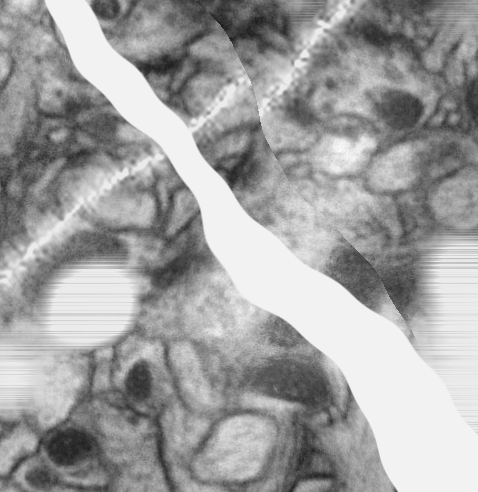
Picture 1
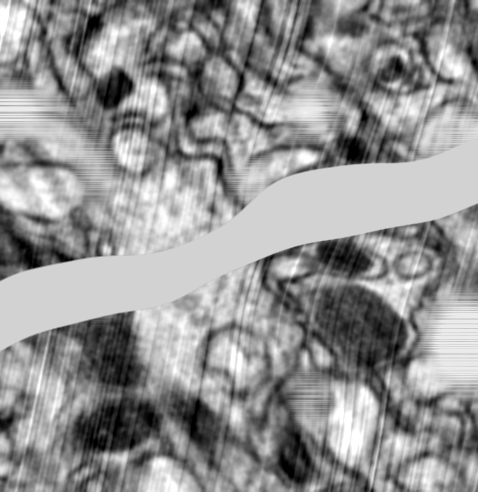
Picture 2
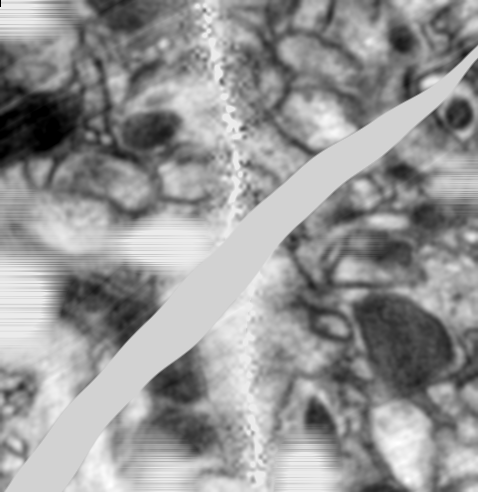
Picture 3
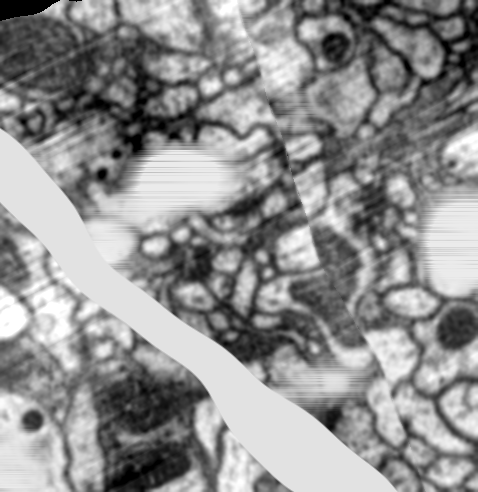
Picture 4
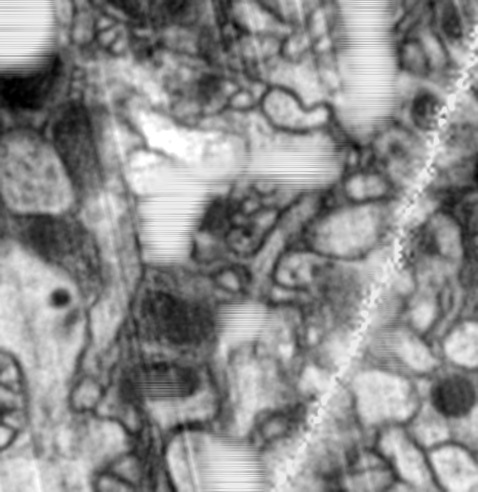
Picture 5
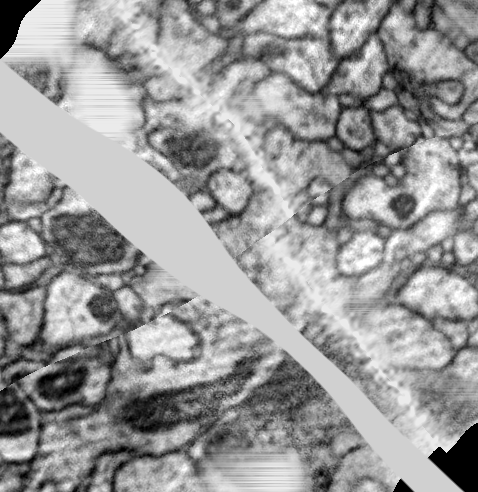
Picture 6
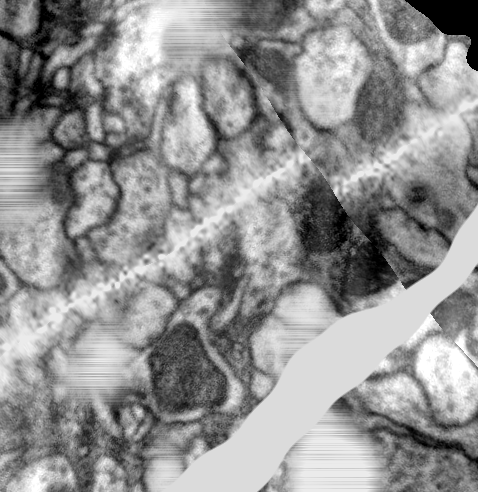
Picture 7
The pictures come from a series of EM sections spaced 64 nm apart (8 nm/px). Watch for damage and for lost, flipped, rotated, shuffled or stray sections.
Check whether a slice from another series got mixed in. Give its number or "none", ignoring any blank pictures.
none

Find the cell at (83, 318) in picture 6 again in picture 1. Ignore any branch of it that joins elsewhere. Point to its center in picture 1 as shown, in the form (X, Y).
(56, 378)

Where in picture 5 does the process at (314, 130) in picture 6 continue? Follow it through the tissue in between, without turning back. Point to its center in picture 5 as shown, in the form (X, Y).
(283, 108)

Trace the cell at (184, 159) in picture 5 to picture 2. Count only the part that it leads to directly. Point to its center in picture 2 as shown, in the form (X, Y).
(132, 150)

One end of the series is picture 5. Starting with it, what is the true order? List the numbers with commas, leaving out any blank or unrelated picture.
5, 4, 7, 1, 3, 2, 6

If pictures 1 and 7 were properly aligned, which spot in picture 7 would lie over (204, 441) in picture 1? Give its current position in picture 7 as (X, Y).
(429, 396)

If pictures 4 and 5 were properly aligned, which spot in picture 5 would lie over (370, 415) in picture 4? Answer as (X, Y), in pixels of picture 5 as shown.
(346, 399)

